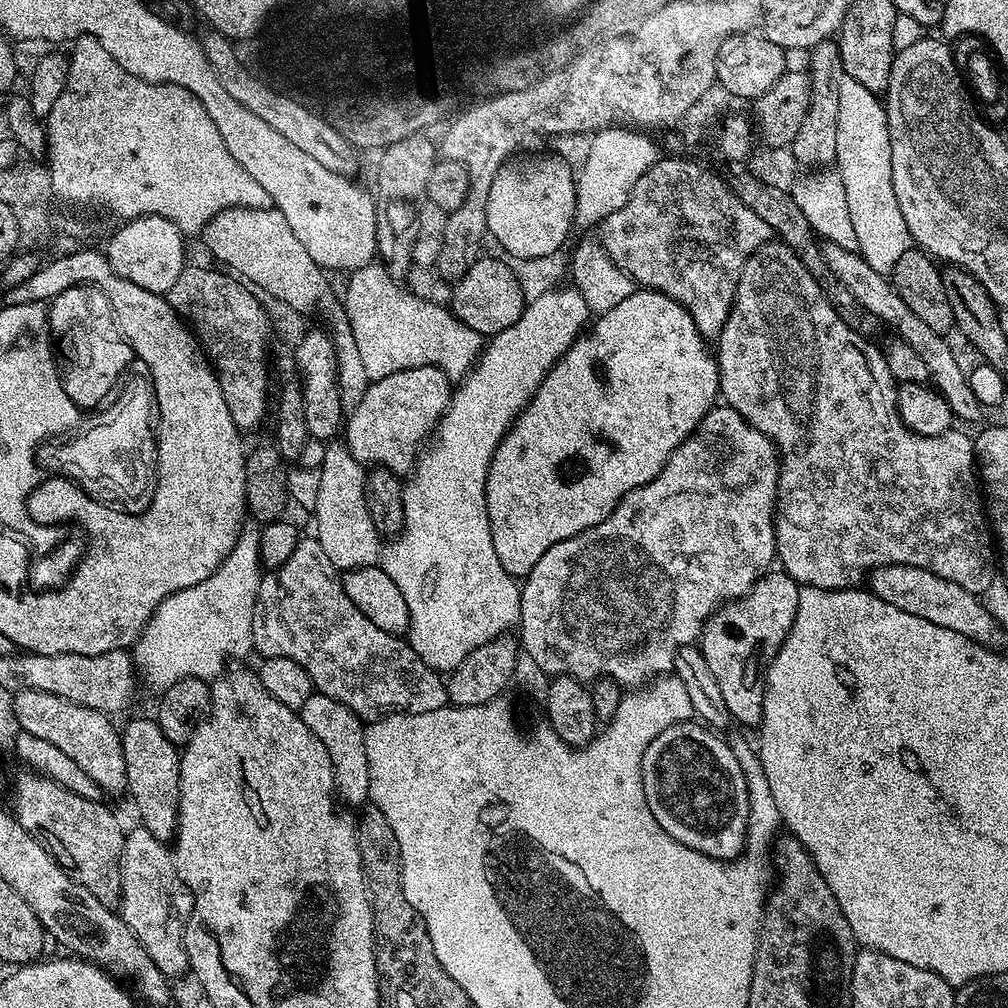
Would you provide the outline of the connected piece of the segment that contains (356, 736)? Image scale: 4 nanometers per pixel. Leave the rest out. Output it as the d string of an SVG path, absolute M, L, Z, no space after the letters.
M313 691L310 698L306 698L304 705L298 709L302 722L322 738L322 746L330 754L330 762L334 770L334 782L336 783L336 795L341 801L348 804L363 805L368 800L370 790L370 766L366 754L366 742L364 741L365 725L360 717L355 716L350 709L342 706L334 698L326 698L326 694Z

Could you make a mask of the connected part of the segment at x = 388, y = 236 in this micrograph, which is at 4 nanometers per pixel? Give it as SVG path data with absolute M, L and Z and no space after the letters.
M404 138L394 143L389 143L382 152L384 154L380 166L376 172L376 192L374 188L373 200L376 206L375 230L377 255L381 263L387 269L390 277L402 280L407 277L411 262L411 252L418 234L417 215L419 206L426 196L426 182L429 181L430 170L436 161L436 148L433 143L423 139Z

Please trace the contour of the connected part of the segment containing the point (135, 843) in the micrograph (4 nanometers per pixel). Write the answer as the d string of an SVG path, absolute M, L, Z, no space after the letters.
M136 826L133 832L129 831L124 838L124 853L120 859L120 902L118 914L130 926L130 930L142 942L146 954L163 976L188 976L188 955L184 945L184 927L192 913L192 892L182 882L176 869L176 862L169 845L163 840L154 838L150 830L143 826Z

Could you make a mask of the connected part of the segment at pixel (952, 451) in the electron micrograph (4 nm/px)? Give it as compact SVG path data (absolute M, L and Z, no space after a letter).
M769 242L769 243L767 243L767 244L763 244L763 245L762 245L762 246L761 246L761 248L758 248L758 249L756 249L756 251L755 251L755 252L753 252L753 253L752 253L752 255L751 255L751 256L749 256L749 258L748 258L748 261L746 261L746 262L745 262L745 264L744 264L744 265L743 265L743 266L742 266L742 274L741 274L741 275L740 275L740 277L739 277L739 278L738 278L738 282L737 282L737 283L736 283L736 296L735 296L735 298L734 298L734 299L732 299L732 309L731 309L731 310L730 310L730 314L729 314L729 315L728 315L728 317L727 317L727 318L726 318L726 322L725 322L725 323L724 323L724 329L723 329L723 330L722 330L722 334L721 334L721 335L720 335L720 337L719 337L719 338L718 338L718 343L717 343L717 344L716 344L716 345L715 345L715 348L714 348L714 355L715 355L715 357L716 357L716 362L717 362L717 364L719 364L719 366L720 366L720 396L721 396L721 397L722 397L722 400L723 400L723 403L724 403L724 404L725 404L725 405L727 405L727 407L730 407L730 408L732 408L732 409L733 409L733 410L735 410L735 411L736 411L736 412L737 412L737 413L738 413L738 414L742 414L742 418L746 418L746 422L750 422L750 426L754 426L754 430L758 430L758 431L759 431L759 432L761 432L761 433L762 433L762 434L766 434L766 435L767 435L767 436L769 436L769 437L770 437L770 438L771 438L771 439L772 439L772 443L773 443L773 444L775 444L775 445L776 445L776 450L777 450L777 453L778 453L778 455L779 455L779 458L780 458L780 477L779 477L779 478L778 478L778 490L777 490L777 491L776 491L776 560L777 560L777 561L778 561L778 564L779 564L779 567L780 567L780 568L781 568L781 569L782 569L782 571L783 571L783 572L785 572L785 573L786 573L786 574L787 574L787 576L789 576L789 577L790 577L790 578L794 578L794 579L795 579L795 580L796 580L796 582L797 582L797 584L799 584L799 585L801 585L801 586L803 586L803 587L804 587L804 588L805 588L805 589L808 589L808 590L821 590L821 589L824 589L824 588L839 588L839 587L841 587L841 584L842 584L842 582L856 582L856 581L852 581L852 580L860 580L860 581L863 581L863 580L864 580L864 579L865 579L865 577L867 577L867 575L868 575L868 573L869 573L869 572L871 572L871 571L872 571L872 569L873 569L873 568L881 568L881 567L882 567L882 566L886 566L886 565L887 565L887 564L901 564L901 565L902 565L902 566L918 566L918 567L919 567L919 568L921 568L921 569L922 569L922 570L930 570L930 571L931 571L931 572L933 572L933 573L934 573L934 574L938 574L938 575L939 575L939 576L941 576L941 577L942 577L942 578L950 578L950 582L958 582L958 586L962 586L962 587L963 587L963 588L965 588L965 589L966 589L966 590L970 590L970 591L971 591L971 592L975 592L975 593L977 593L977 594L984 594L984 593L987 593L987 591L988 591L988 587L990 587L990 585L991 585L991 584L992 584L992 583L994 583L994 581L995 581L995 580L996 580L996 579L997 579L997 576L996 576L996 556L997 556L997 557L998 557L998 552L997 552L997 549L996 549L996 548L995 548L995 547L994 547L994 538L993 538L993 535L992 535L992 534L991 534L991 533L990 533L990 524L989 524L989 521L988 521L988 520L987 520L987 517L986 517L986 512L985 512L985 516L984 516L984 510L983 510L983 508L982 508L982 506L983 506L983 507L984 507L984 504L983 504L983 501L982 501L982 490L981 490L981 487L980 487L980 490L979 490L979 488L978 488L978 487L977 487L977 486L976 486L976 484L977 484L977 485L978 485L978 456L977 456L977 453L976 453L976 452L975 452L975 451L974 451L974 440L973 440L973 437L972 437L972 440L971 440L971 438L970 438L970 437L968 437L968 436L967 436L967 434L966 434L966 433L964 433L964 432L956 432L956 431L957 431L957 430L949 430L949 431L946 431L946 432L943 432L943 433L942 433L942 434L938 434L938 435L937 435L937 436L923 436L923 435L922 435L922 434L918 434L918 433L917 433L917 432L911 432L911 431L910 431L910 430L909 430L909 429L908 429L908 428L907 428L907 427L906 427L906 426L905 426L905 424L904 424L904 423L903 423L903 422L902 422L902 418L901 418L901 417L900 417L900 412L899 412L899 410L898 410L898 409L897 409L897 408L896 408L896 393L897 393L897 391L898 391L898 381L896 381L896 380L895 380L895 379L894 379L894 378L893 378L893 377L892 377L892 374L891 374L891 372L890 372L890 366L888 366L888 365L887 365L887 364L886 364L886 358L885 358L885 357L884 357L884 354L883 354L883 351L881 351L881 349L880 349L880 348L879 348L879 347L877 347L877 345L876 345L876 348L875 348L875 346L874 346L874 345L872 345L872 344L871 344L871 343L872 343L872 342L873 342L873 341L872 341L872 340L871 340L871 339L869 339L869 337L867 337L867 336L862 336L862 335L860 335L860 333L859 333L859 332L856 332L856 331L854 331L854 329L853 329L853 328L852 328L852 327L851 327L851 326L850 326L850 325L848 325L848 324L847 324L847 322L846 322L846 321L844 321L844 319L842 319L842 318L841 318L841 317L840 317L840 315L838 315L838 314L837 314L837 313L836 313L836 307L834 307L834 306L833 306L833 304L831 304L831 302L829 302L829 301L828 301L828 299L827 299L827 298L825 298L825 297L824 297L824 292L823 292L823 290L822 290L822 289L820 289L820 287L819 287L819 286L818 286L818 282L817 282L817 281L816 281L816 280L815 280L815 279L814 279L814 278L813 278L813 276L811 276L811 275L810 275L810 274L809 274L809 273L808 273L808 271L807 271L807 270L806 270L806 266L802 266L802 262L801 262L801 261L800 261L800 259L798 259L798 258L797 258L797 256L796 256L796 255L795 255L795 254L793 254L793 252L791 252L791 251L790 251L790 249L788 249L788 248L787 248L787 247L786 247L786 246L785 246L785 245L784 245L784 244L783 244L783 242Z

